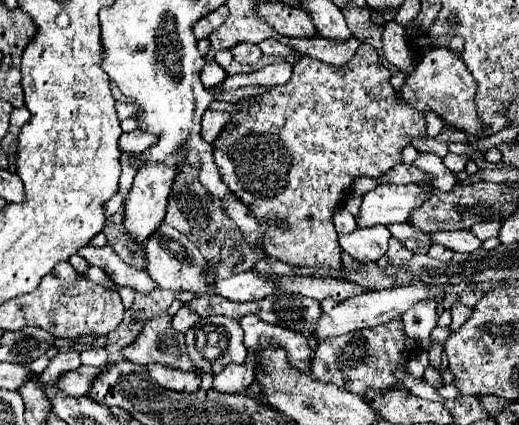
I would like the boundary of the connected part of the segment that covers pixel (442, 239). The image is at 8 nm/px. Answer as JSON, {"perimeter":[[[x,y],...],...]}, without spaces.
{"perimeter":[[[440,231],[440,233],[430,233],[430,241],[436,245],[442,245],[446,249],[452,249],[456,253],[472,253],[482,245],[472,233],[468,231]]]}

